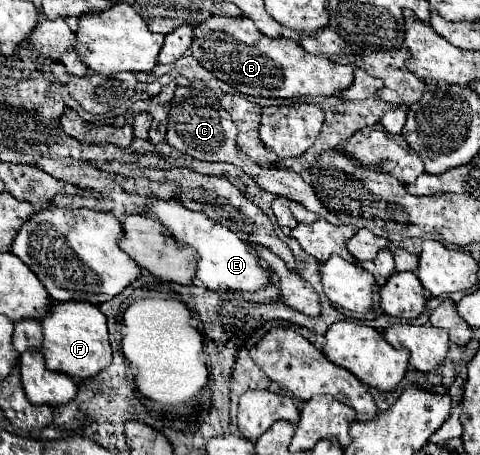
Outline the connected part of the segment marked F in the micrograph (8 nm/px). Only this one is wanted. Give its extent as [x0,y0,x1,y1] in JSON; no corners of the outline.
[41,303,111,379]

